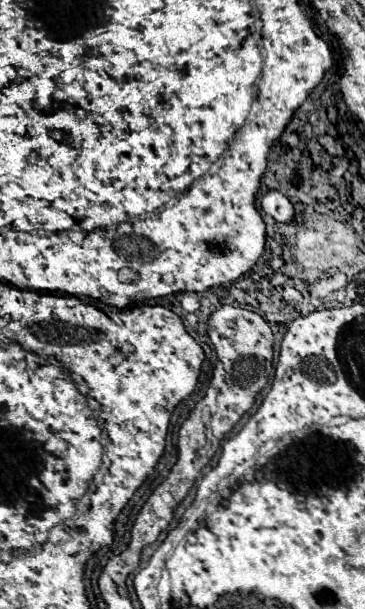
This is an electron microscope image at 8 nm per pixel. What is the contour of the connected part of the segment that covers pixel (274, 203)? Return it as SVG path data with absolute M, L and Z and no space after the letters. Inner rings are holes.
M276 189L262 195L262 209L266 215L276 219L278 223L290 223L294 219L292 203Z

